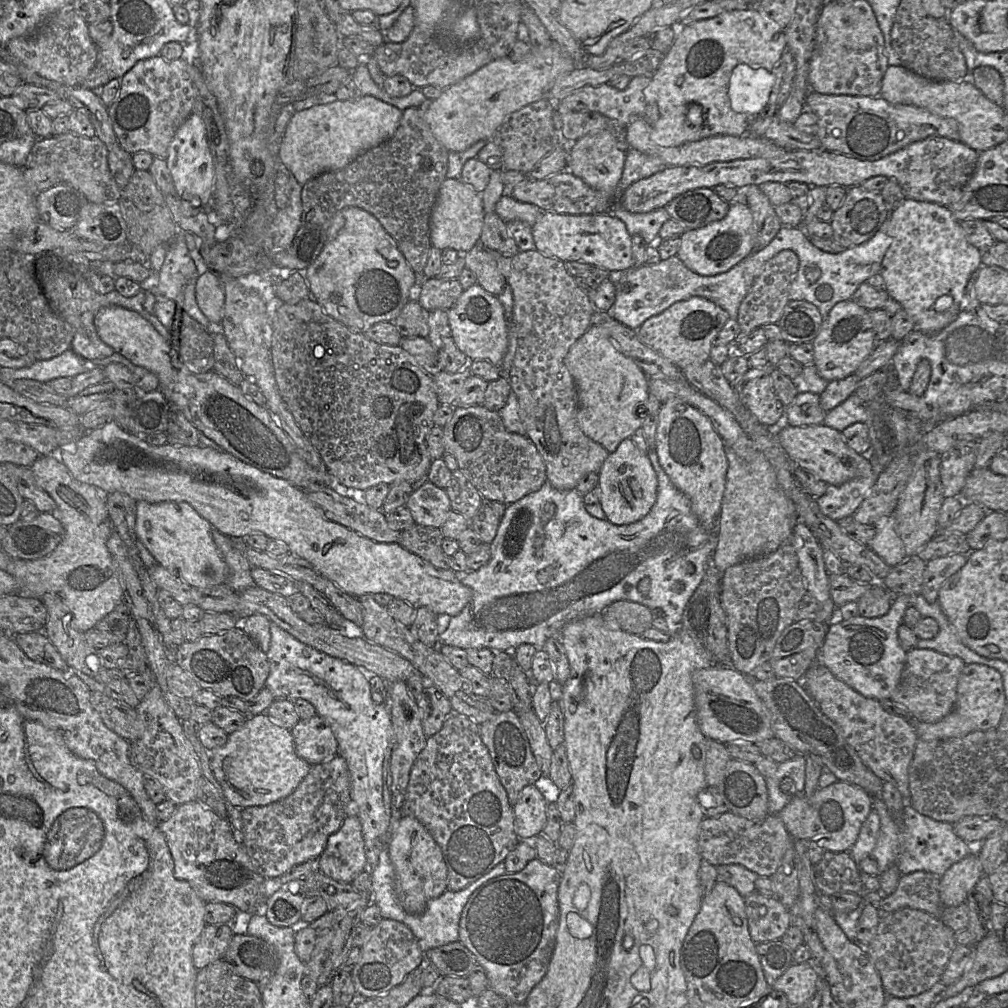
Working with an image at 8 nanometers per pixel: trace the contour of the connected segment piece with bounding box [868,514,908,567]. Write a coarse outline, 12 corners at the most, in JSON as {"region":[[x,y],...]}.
{"region":[[894,515],[879,518],[868,547],[888,566],[906,559]]}

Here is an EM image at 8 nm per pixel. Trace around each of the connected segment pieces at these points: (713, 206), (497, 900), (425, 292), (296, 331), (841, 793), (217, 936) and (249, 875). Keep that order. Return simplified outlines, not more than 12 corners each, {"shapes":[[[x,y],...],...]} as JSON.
{"shapes":[[[711,188],[679,194],[664,209],[686,230],[720,220],[730,203]],[[539,858],[464,906],[459,941],[525,1003],[545,976],[562,874]],[[428,278],[419,303],[450,309],[463,292],[458,279]],[[306,298],[279,393],[336,485],[428,474],[440,403],[402,347]],[[837,781],[777,815],[794,840],[849,852],[872,809]],[[206,924],[193,946],[201,970],[222,959],[235,933]],[[198,801],[158,823],[174,876],[255,913],[266,879],[228,819]]]}

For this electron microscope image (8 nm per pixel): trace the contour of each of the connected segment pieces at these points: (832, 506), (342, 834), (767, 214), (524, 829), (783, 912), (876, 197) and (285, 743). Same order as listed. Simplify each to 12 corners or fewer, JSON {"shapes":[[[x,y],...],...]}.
{"shapes":[[[882,468],[842,485],[827,485],[816,499],[838,521],[852,516]],[[348,815],[318,870],[350,884],[367,870],[362,825]],[[757,185],[744,189],[753,216],[753,251],[764,248],[781,223]],[[524,787],[513,806],[520,839],[542,834],[547,802]],[[744,897],[755,943],[779,940],[792,916],[779,899]],[[846,188],[830,220],[844,249],[872,238],[888,217],[881,191]],[[249,716],[209,751],[231,807],[290,796],[311,765],[291,731]]]}

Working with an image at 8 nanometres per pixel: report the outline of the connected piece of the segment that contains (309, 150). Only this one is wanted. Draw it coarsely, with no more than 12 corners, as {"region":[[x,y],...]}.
{"region":[[370,95],[295,112],[279,160],[304,185],[390,139]]}

